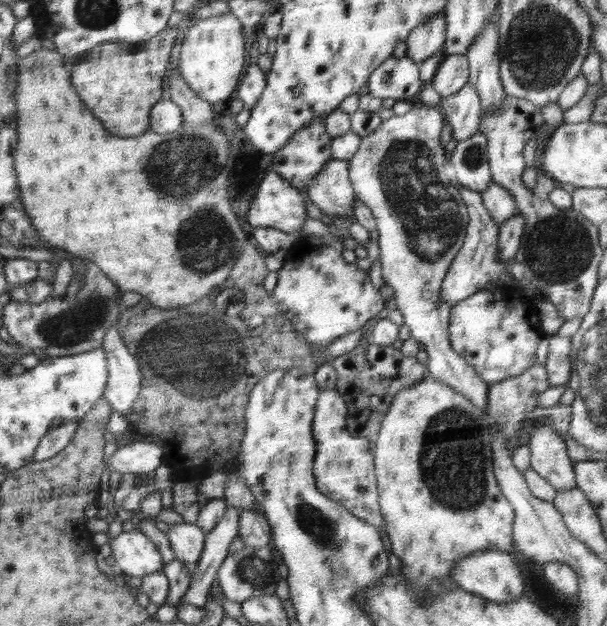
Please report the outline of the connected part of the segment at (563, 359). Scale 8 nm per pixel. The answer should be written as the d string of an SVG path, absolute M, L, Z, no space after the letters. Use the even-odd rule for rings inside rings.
M550 339L550 351L546 361L550 386L569 383L572 371L570 339Z

